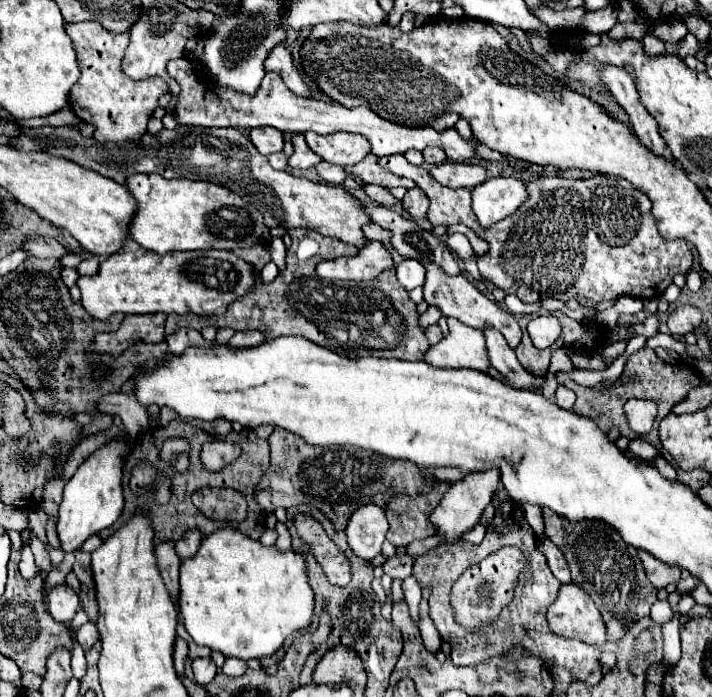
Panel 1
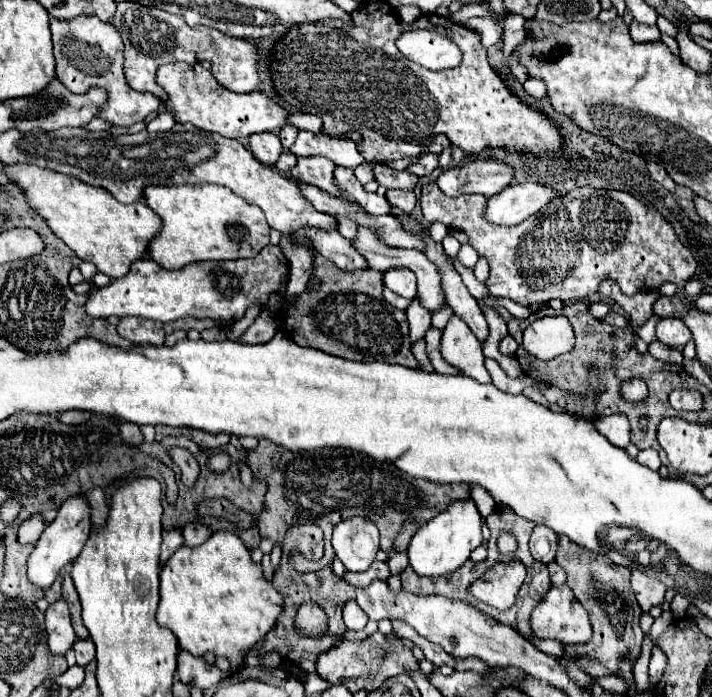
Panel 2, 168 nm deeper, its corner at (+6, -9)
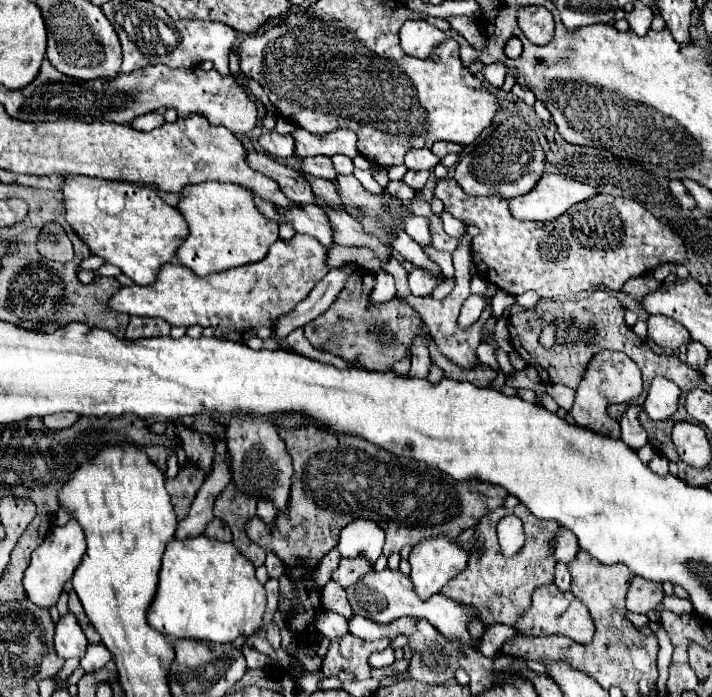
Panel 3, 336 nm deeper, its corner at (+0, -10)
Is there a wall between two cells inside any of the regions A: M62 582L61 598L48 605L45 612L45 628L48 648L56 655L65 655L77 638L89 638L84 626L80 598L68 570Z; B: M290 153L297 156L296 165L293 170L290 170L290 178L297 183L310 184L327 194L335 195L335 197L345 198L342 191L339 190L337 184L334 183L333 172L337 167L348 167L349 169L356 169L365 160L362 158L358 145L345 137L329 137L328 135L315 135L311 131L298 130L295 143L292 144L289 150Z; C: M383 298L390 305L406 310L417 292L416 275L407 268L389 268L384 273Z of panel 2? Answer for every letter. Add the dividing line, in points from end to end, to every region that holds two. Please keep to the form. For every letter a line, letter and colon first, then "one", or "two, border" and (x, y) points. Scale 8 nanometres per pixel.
A: two, border (61, 598), (64, 599), (68, 606), (71, 627), (77, 637)
B: two, border (297, 157), (321, 155), (335, 166)
C: two, border (385, 288), (389, 288), (395, 293), (411, 300)

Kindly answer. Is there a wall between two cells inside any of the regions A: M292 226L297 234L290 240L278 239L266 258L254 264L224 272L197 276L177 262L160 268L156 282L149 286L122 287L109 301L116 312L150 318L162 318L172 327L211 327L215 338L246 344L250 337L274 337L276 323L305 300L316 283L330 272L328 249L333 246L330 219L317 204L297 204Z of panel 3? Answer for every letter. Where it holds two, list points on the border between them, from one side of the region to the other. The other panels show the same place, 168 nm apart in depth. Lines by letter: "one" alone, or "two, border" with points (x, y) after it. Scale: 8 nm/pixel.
A: two, border (297, 233), (315, 237), (327, 249)

